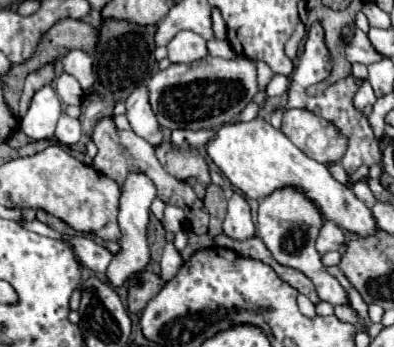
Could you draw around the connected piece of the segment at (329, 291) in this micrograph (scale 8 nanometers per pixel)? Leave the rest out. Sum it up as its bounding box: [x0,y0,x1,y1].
[257,187,347,305]

